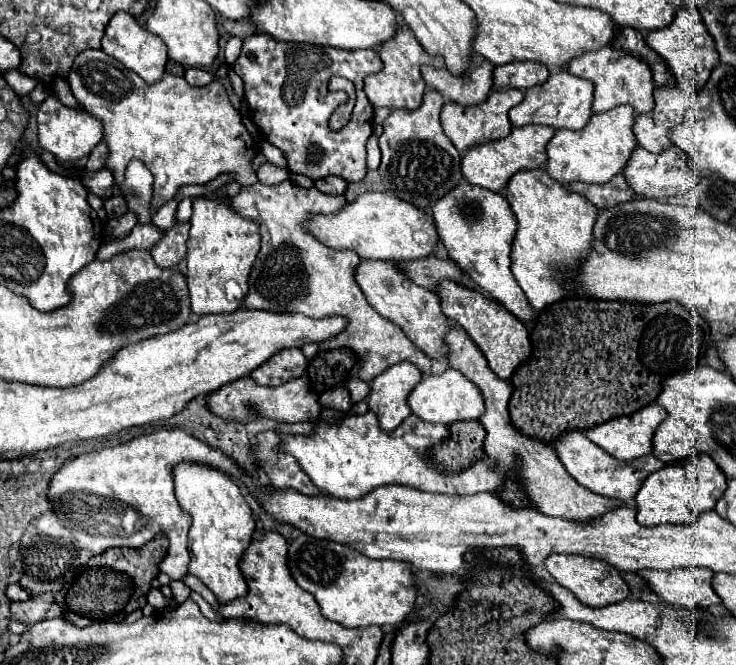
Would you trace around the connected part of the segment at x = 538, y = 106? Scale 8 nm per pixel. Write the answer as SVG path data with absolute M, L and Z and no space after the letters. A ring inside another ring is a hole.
M557 72L551 74L549 80L541 86L529 88L525 92L525 98L519 106L515 106L509 112L513 126L525 126L525 124L547 124L555 130L569 128L569 130L581 130L589 118L591 118L591 104L593 104L593 82L583 80L579 76L573 76L569 72Z

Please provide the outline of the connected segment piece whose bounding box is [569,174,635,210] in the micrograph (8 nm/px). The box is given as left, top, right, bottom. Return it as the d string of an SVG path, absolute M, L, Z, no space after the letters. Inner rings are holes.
M617 174L615 178L611 178L605 184L573 182L573 184L569 184L569 190L577 192L577 194L583 194L599 210L611 208L611 206L619 206L619 204L625 204L625 202L629 202L629 200L635 198L635 192L627 184L627 180L623 178L623 174Z

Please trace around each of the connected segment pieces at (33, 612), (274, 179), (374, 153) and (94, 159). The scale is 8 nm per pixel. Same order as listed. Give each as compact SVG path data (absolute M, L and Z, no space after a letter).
M37 596L33 600L27 600L27 602L11 602L11 614L23 622L23 624L35 624L35 622L41 622L47 618L47 612L51 608L51 598L43 598L43 596Z
M269 162L260 166L257 171L258 181L265 185L275 185L289 179L287 168L281 168Z
M373 134L367 142L367 168L377 170L379 162L381 162L381 152L379 152L379 144L377 144L377 136Z
M101 140L101 142L99 142L99 146L95 146L95 150L91 150L91 154L89 154L89 158L87 158L85 168L87 168L87 170L91 170L91 172L95 172L95 170L103 168L103 166L105 166L107 156L109 156L109 148L107 148L105 140Z

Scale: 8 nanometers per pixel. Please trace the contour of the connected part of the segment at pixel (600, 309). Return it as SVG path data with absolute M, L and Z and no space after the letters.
M571 296L549 304L537 314L529 340L531 356L515 370L511 378L511 424L529 438L553 444L555 438L565 432L587 430L611 418L629 416L655 402L667 378L703 364L711 342L711 332L703 318L683 310L677 302L645 306Z

